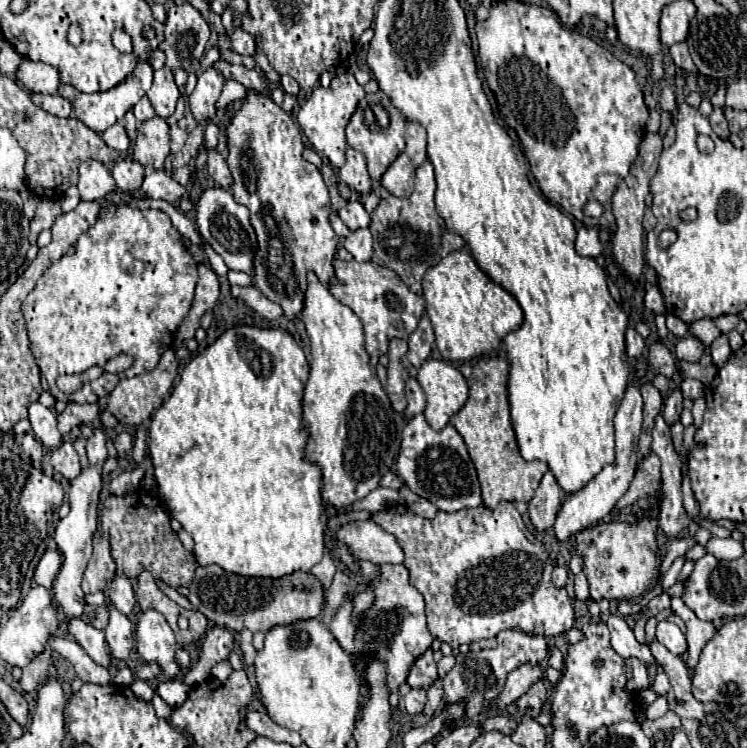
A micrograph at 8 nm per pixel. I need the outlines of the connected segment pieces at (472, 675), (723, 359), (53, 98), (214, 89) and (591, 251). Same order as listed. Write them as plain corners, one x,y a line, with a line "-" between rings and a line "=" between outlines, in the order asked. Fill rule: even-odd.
507,629
501,631
496,638
499,642
497,649
483,649
479,653
469,651
467,655
459,653
455,667
443,677
445,701
449,705
465,701
465,713
455,723
481,715
481,711
485,711
499,697
499,693
505,687
507,675
511,671
515,671
521,665
539,665
547,659
547,643
545,643
543,636
527,635
517,629
=
721,333
713,345
711,345
711,355
713,355
713,363
717,367
723,367
731,355
731,347
729,347
729,335
727,333
=
33,93
31,99
33,99
35,105
43,107
47,113
57,115
57,117
69,117
71,111
73,111
71,101
65,99
65,97
59,97
59,95
39,95
39,93
=
213,65
197,75
197,87
189,95
189,105
197,121
215,117
215,101
219,99
223,85
225,85
225,77
=
581,227
577,231
577,241
575,241
575,249
579,255
583,257
599,257
603,251
603,245
597,237
597,229
593,227

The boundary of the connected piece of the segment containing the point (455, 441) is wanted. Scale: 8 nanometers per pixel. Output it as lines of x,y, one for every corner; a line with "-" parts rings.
421,413
411,417
403,429
401,451
397,457
397,475
415,495
431,501
441,511
453,513
483,505
477,473
469,459
463,437
453,425
447,425
441,431
431,429

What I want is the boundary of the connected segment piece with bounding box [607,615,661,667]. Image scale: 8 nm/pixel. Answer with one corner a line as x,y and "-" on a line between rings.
611,615
607,619
607,625
609,625
609,631
611,631
611,645
613,649
621,655
621,657
637,657
643,665
651,665
655,663
657,667
661,667
657,663
657,659
653,657
653,653
649,651
649,647
645,643
639,643
633,635
633,631
629,629
629,625
625,623
623,617
617,617
617,615

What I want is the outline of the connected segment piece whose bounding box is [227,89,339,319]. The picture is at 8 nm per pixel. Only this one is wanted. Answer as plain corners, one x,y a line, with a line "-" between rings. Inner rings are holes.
253,89
241,99
241,107
233,113
231,121
227,123
227,165
233,173
233,197
237,203
245,205
251,211
251,225
257,233
259,251
255,257
255,271
253,281
255,287
271,301
283,307
285,317
295,319
301,313
301,305
305,299
305,285
307,285
307,271
315,271
317,277
329,285
333,283
333,259
337,253
339,237
329,225
331,213
331,199
327,185
321,177
319,167
303,159
303,141
299,133
299,125
287,115
279,105
271,101
269,95
257,93

